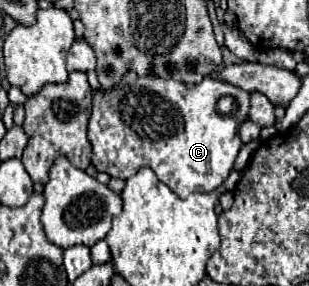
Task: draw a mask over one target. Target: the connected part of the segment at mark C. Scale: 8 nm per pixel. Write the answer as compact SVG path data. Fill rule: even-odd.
M129 75L127 81L121 81L113 89L109 89L109 91L101 89L101 91L93 93L93 113L91 113L91 119L89 119L89 141L93 145L93 165L95 165L97 171L105 171L111 177L119 177L119 179L129 179L141 167L149 167L179 197L187 197L191 193L209 193L209 191L215 191L229 177L229 173L233 169L233 163L235 163L235 159L237 159L237 155L239 155L239 151L243 147L243 141L239 139L239 125L247 119L247 109L249 109L249 93L243 91L243 89L239 89L239 87L233 87L231 83L225 83L221 79L205 77L199 85L185 85L185 83L179 83L179 81L173 81L173 79L161 79L161 77L141 77L141 79L137 79L137 75L133 79Z

